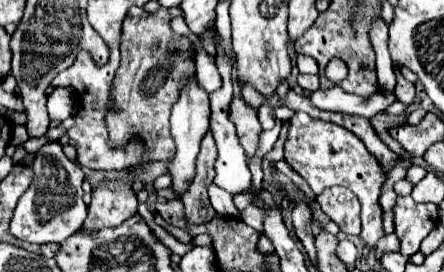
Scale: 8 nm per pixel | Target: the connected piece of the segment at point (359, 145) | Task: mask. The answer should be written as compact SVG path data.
M294 113L294 117L290 119L288 139L284 143L284 159L298 175L302 175L308 181L314 195L320 195L328 187L342 185L358 197L362 205L360 237L366 245L374 247L378 239L384 237L382 209L378 203L380 189L384 185L384 173L380 169L378 159L366 149L366 145L352 131L328 121L312 119L306 113Z

